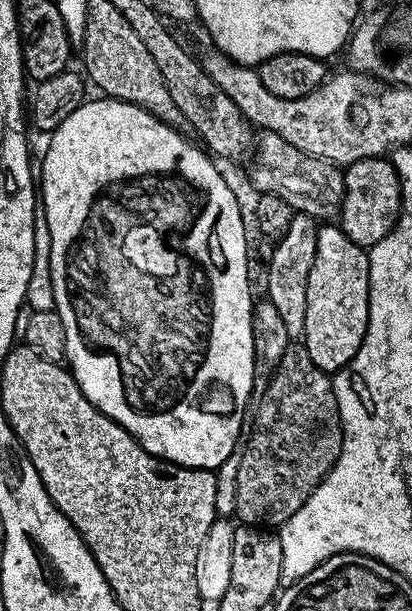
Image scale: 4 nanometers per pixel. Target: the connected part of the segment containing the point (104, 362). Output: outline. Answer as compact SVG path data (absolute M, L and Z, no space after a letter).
M98 97L98 102L87 100L59 128L48 135L49 147L45 150L45 159L39 162L39 202L45 212L47 228L51 232L51 284L55 288L55 309L59 320L63 320L63 332L67 332L67 348L65 349L65 362L73 379L79 384L83 396L99 408L111 420L115 420L124 430L131 432L131 436L147 452L151 452L155 457L166 462L172 462L175 466L190 466L196 470L216 471L217 466L221 466L238 449L241 438L241 425L246 425L245 405L249 402L249 397L255 394L253 389L253 369L255 368L256 356L253 354L253 308L255 297L249 291L249 238L245 235L245 218L241 215L241 206L237 203L237 194L229 187L229 182L217 171L218 163L200 145L192 146L187 139L181 135L182 131L176 126L169 126L165 122L160 122L155 115L139 108L130 102L118 102L115 98Z

